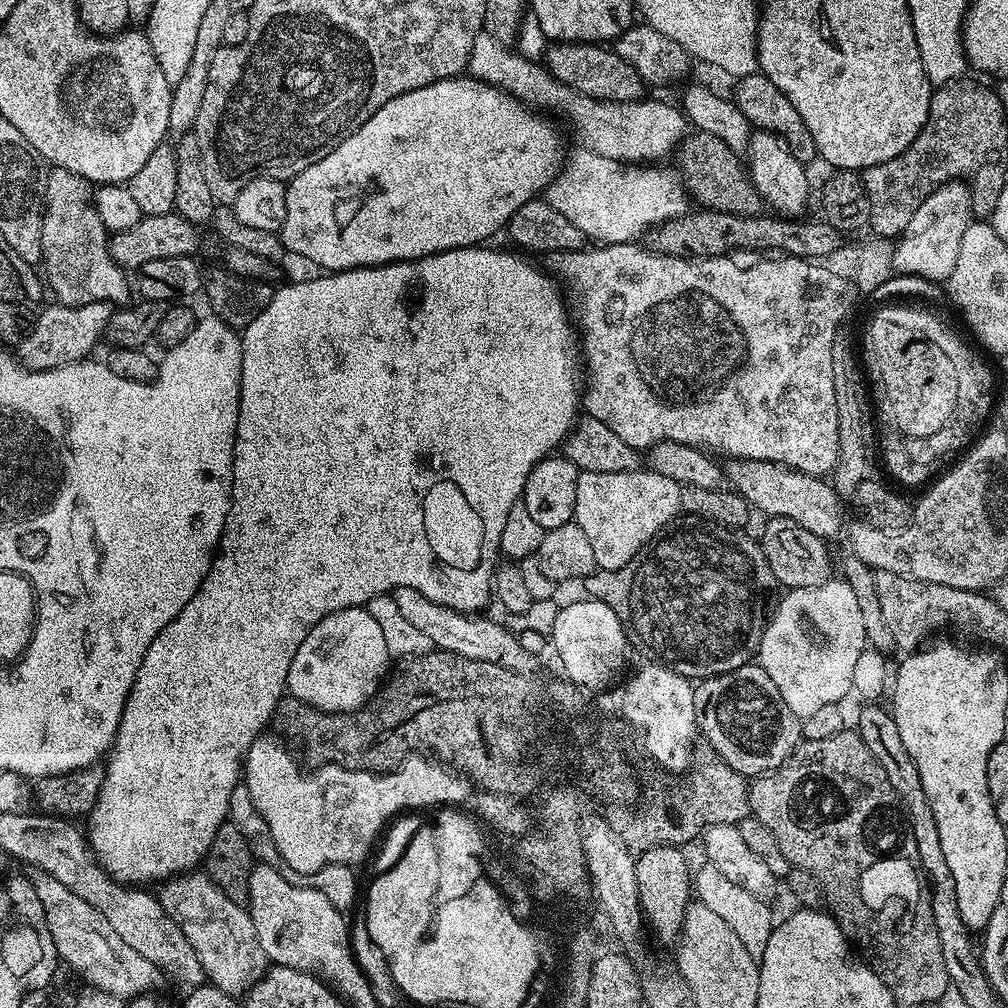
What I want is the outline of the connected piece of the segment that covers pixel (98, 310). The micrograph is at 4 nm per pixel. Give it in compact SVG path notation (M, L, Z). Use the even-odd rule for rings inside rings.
M52 302L44 313L35 317L31 334L17 345L17 357L32 372L87 361L96 343L104 340L106 322L110 322L113 311L113 305L102 302L90 302L82 306Z

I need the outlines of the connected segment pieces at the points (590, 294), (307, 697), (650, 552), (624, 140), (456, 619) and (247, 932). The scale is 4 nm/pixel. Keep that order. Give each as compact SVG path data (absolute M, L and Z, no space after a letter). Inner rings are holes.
M636 242L605 244L588 246L579 252L547 253L547 271L567 291L569 288L576 299L575 319L582 337L582 360L586 365L586 387L582 392L583 411L598 418L598 422L606 422L606 426L610 426L610 430L614 430L614 434L618 434L618 438L622 438L626 446L637 450L647 450L669 440L675 444L707 450L717 457L785 464L796 472L811 476L824 478L834 473L839 461L839 422L838 408L835 406L833 347L842 332L840 323L847 318L852 303L858 298L853 283L838 273L826 270L815 259L804 259L801 256L780 254L775 257L777 260L762 258L750 269L742 269L735 259L727 255L699 258L668 256L657 250L647 252L640 246Z
M367 607L338 610L334 614L326 614L326 618L322 618L322 622L318 622L318 626L314 626L310 634L306 634L306 642L298 646L294 662L290 662L287 691L291 699L300 700L323 712L356 712L380 691L382 681L390 672L388 663L390 657L382 638L382 629L378 627L378 622L374 622Z
M699 519L682 520L667 524L626 566L616 572L592 572L583 577L582 585L591 599L606 602L618 614L629 645L635 651L637 648L645 661L662 664L679 676L699 682L738 670L759 653L778 585L757 541L708 540L707 534L700 532Z
M482 30L474 38L467 75L501 88L533 110L543 110L553 117L565 116L569 126L576 131L576 140L580 143L577 145L581 149L602 154L602 158L614 158L623 164L644 166L649 162L660 162L663 156L671 157L684 139L686 117L677 105L675 108L664 100L651 98L634 102L595 100L555 80L543 63L528 61L518 51L508 48L511 47L505 41Z
M402 586L391 593L391 598L398 606L398 614L416 627L420 633L430 638L433 649L458 654L462 658L470 658L478 662L494 662L494 666L502 666L506 670L531 673L534 658L520 644L517 633L509 630L503 623L495 624L487 620L484 614L469 614L453 608L442 606L438 602L430 602L422 590L410 590L410 586Z
M193 870L163 881L158 888L158 899L167 916L182 930L186 942L194 946L194 954L198 954L198 962L202 962L202 970L212 986L236 998L247 993L264 975L266 957L258 947L247 907L231 900L203 871Z

